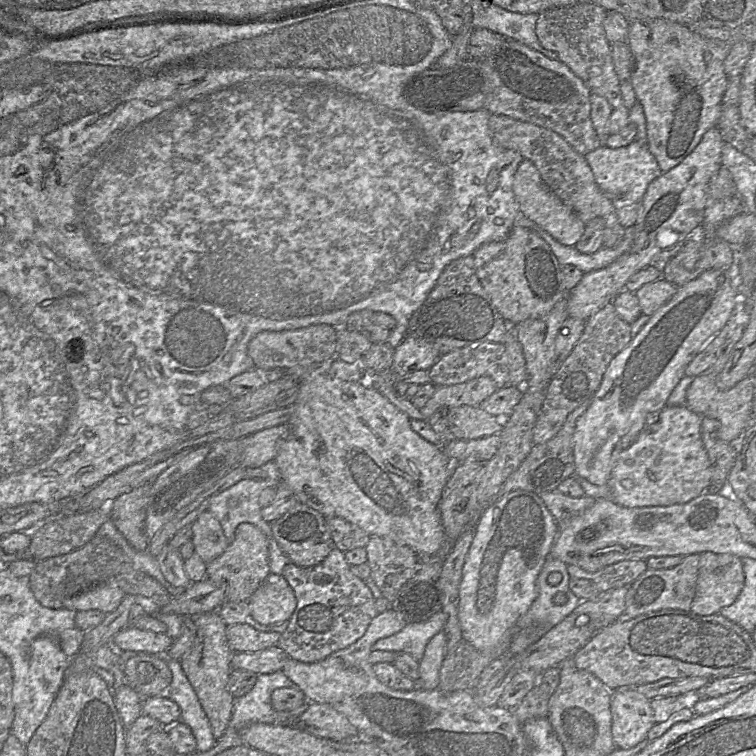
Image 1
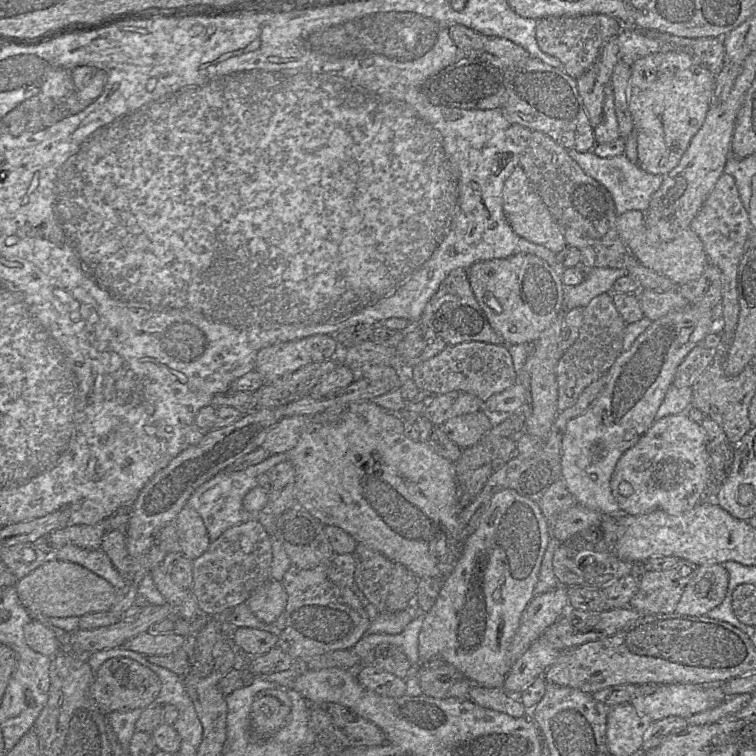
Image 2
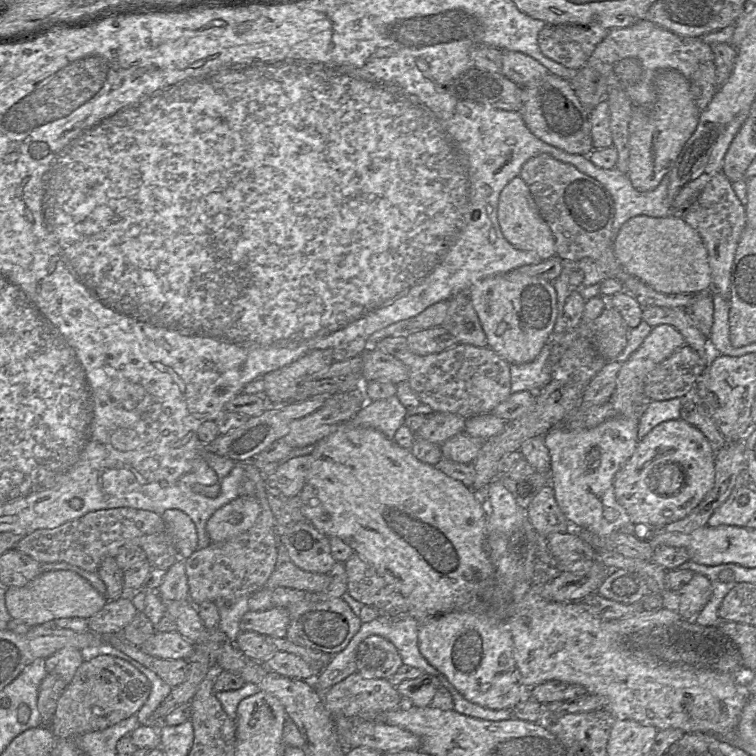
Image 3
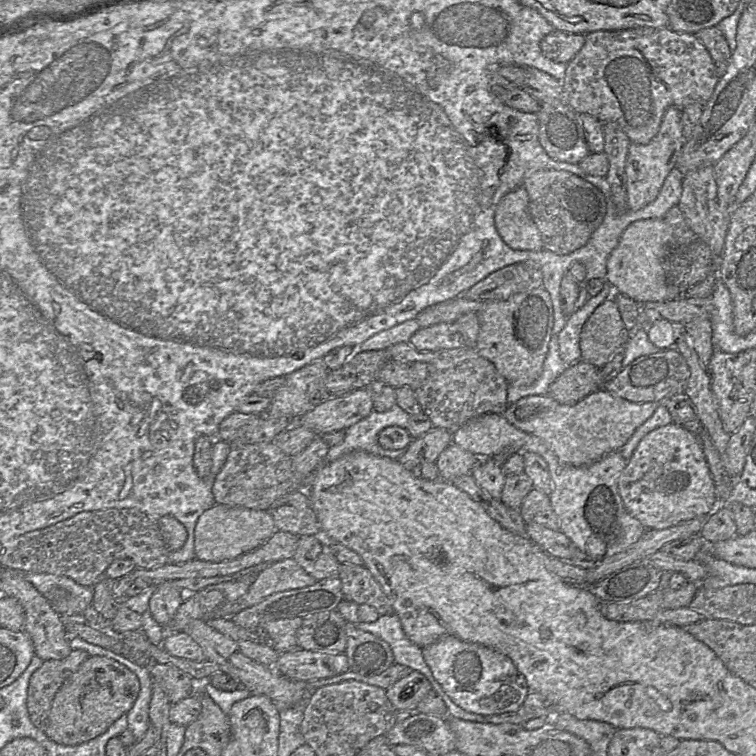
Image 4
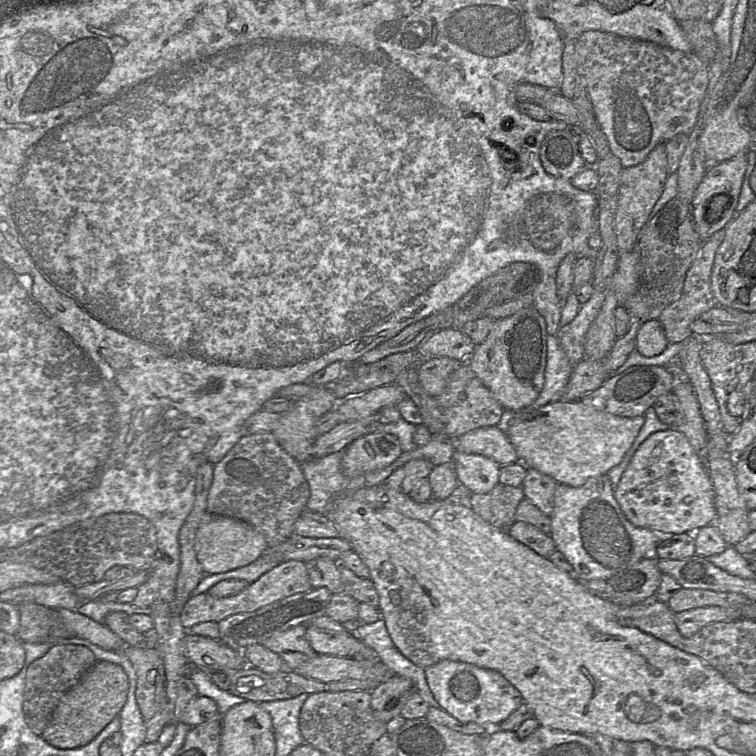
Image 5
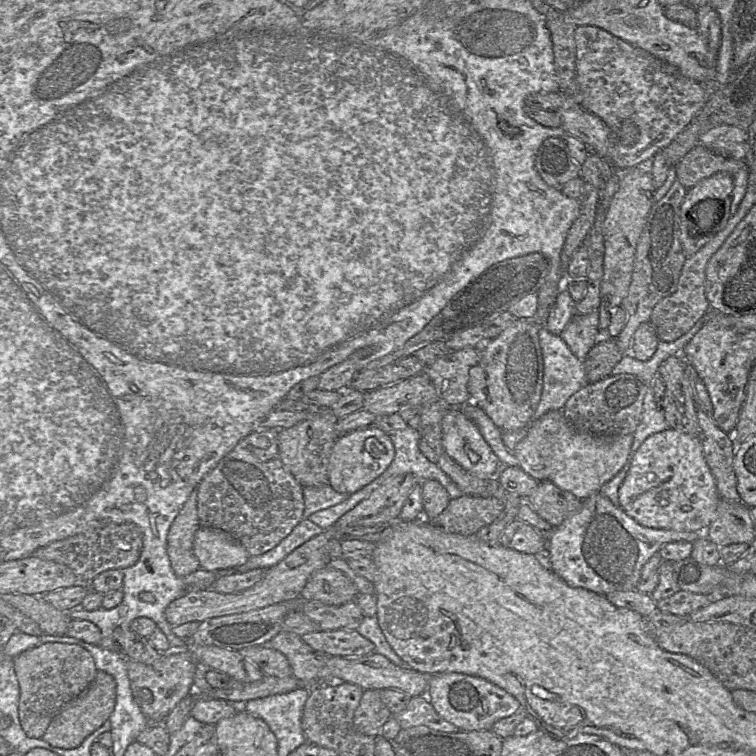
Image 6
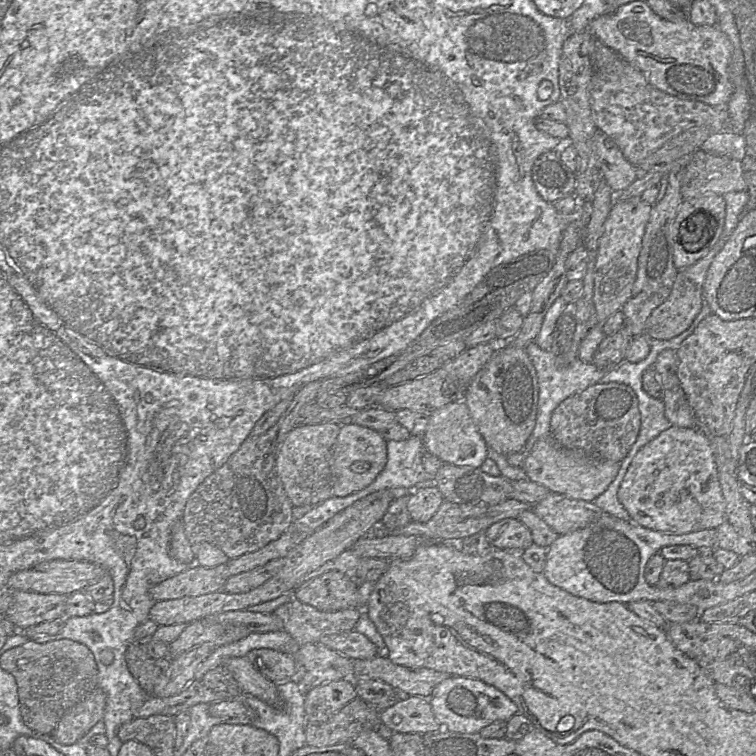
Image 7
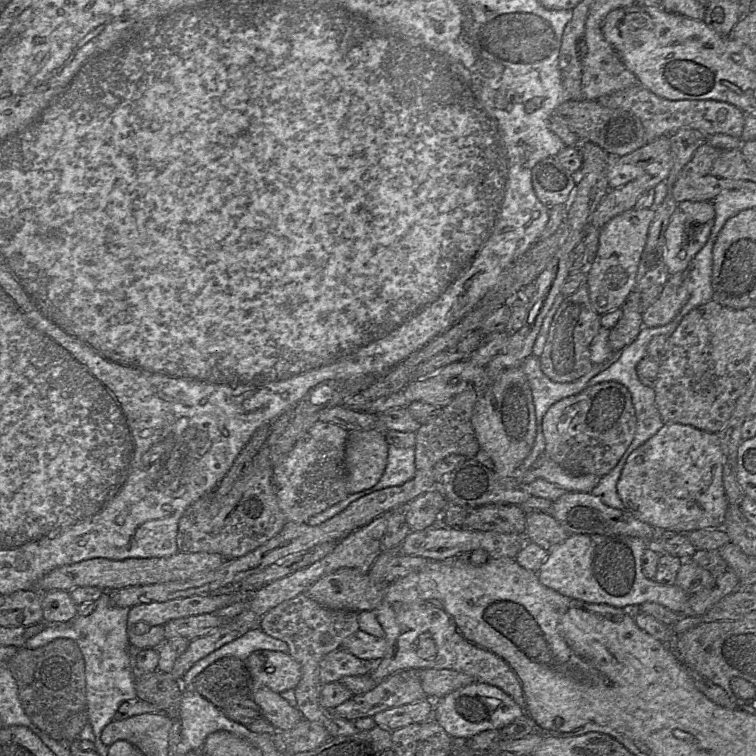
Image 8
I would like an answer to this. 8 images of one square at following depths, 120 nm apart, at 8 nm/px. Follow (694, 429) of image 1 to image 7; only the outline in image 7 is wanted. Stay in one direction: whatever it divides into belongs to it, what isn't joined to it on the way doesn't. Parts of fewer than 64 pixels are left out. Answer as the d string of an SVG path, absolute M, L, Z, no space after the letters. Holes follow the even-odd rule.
M672 425L641 447L617 496L632 522L667 534L716 529L726 520L714 454L707 437L697 428Z

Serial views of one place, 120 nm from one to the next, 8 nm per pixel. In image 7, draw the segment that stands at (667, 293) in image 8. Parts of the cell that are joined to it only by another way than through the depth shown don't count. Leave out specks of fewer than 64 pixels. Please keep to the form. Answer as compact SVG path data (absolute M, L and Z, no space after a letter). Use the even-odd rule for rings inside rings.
M719 240L716 244L694 264L678 270L673 287L668 298L655 308L645 324L645 334L650 339L670 340L687 330L700 313L704 303L703 287L708 268L714 257L723 248L727 240Z

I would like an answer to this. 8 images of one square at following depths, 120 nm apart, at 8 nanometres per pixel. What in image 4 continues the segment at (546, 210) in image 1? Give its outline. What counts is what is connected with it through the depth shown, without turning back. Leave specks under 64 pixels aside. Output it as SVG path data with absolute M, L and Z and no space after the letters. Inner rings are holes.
M519 186L507 193L495 211L495 226L504 243L514 250L543 250L541 234L528 210L526 189Z

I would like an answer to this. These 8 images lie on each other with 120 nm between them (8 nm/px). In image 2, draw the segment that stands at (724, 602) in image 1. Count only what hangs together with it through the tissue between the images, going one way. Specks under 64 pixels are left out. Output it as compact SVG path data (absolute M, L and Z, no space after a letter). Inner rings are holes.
M722 564L701 565L686 585L675 613L704 616L723 602L729 576Z

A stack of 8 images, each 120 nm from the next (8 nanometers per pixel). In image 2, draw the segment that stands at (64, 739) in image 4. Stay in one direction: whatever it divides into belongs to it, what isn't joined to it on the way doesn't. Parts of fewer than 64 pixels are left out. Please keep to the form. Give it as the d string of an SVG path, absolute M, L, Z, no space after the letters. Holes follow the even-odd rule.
M127 657L106 660L94 673L89 693L100 711L109 715L114 711L129 711L150 707L161 688L159 677L149 668Z

